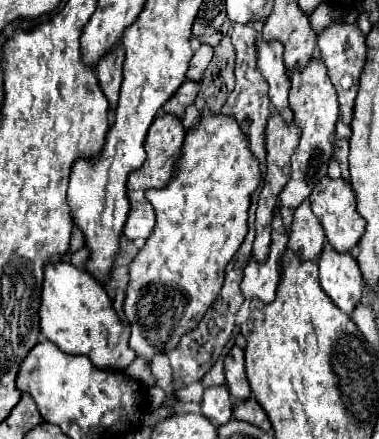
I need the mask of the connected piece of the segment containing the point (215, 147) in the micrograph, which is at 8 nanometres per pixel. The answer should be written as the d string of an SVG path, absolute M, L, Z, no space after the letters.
M203 113L201 123L187 131L183 143L181 165L169 185L163 189L149 189L145 195L155 207L157 223L149 235L145 247L139 251L135 261L129 265L129 287L125 297L125 315L131 321L131 349L151 363L157 353L167 353L175 349L179 339L193 331L201 317L209 311L209 305L217 299L223 285L225 265L237 253L241 241L247 235L247 209L251 193L261 181L259 163L249 151L249 143L235 123L233 117L221 117Z

